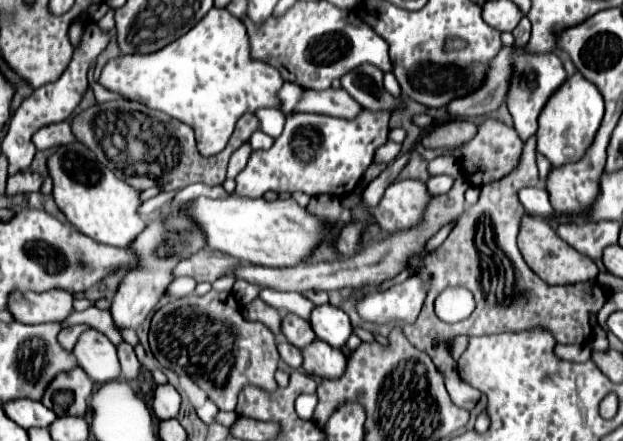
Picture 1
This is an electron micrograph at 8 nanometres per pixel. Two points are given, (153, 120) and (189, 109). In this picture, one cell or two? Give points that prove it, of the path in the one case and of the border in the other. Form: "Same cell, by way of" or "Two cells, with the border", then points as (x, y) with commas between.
Two cells, with the border (124, 98), (138, 101), (143, 105), (149, 106), (149, 109), (162, 111), (192, 127), (196, 137), (197, 149)

